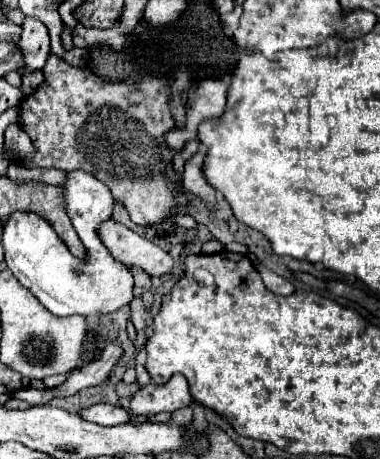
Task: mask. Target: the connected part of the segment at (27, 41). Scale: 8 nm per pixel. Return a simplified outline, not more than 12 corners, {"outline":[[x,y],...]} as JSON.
{"outline":[[27,17],[17,43],[19,75],[41,69],[49,57],[47,27]]}

